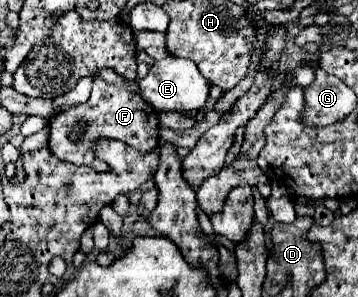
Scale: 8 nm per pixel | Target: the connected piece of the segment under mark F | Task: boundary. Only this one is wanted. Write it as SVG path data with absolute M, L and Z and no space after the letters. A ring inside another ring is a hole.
M94 79L90 99L82 105L70 105L54 113L48 121L48 129L48 147L58 159L76 165L88 165L98 171L102 171L102 161L98 161L90 149L96 137L120 139L140 153L148 153L158 147L158 115L152 105L140 97L134 81L128 81L126 85L110 85L102 79ZM72 131L78 131L76 141L70 139Z

